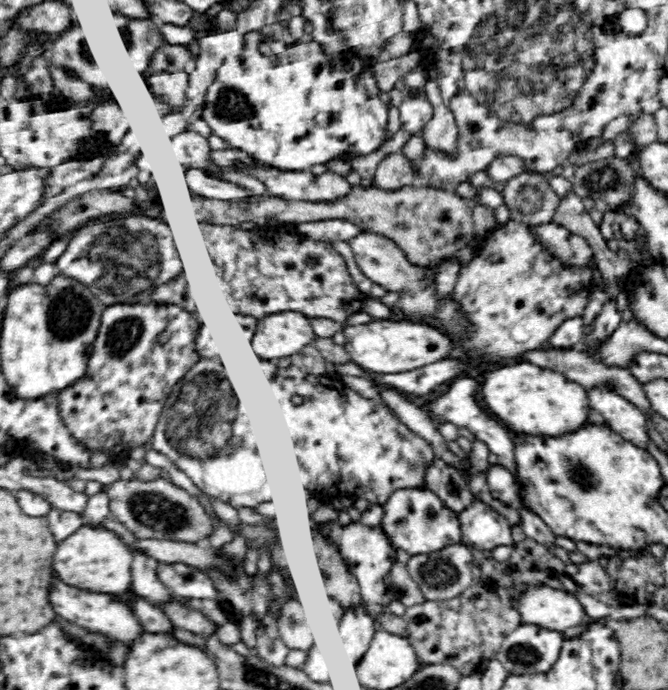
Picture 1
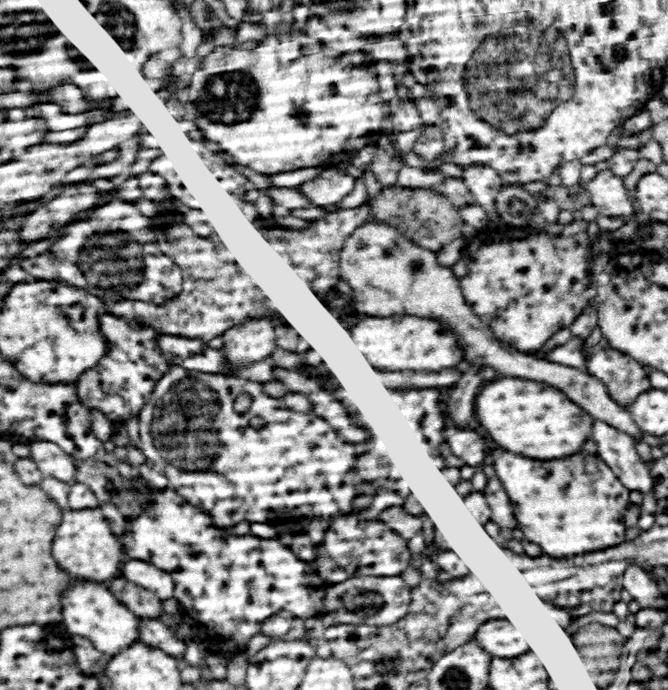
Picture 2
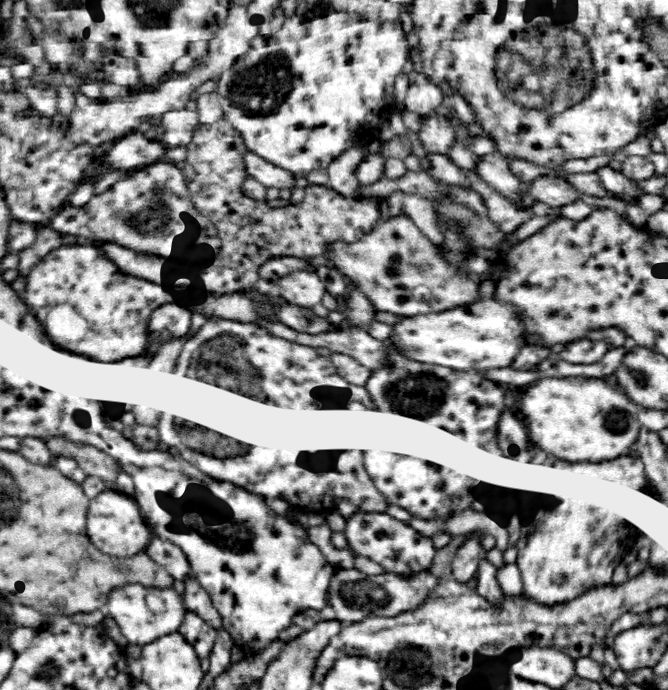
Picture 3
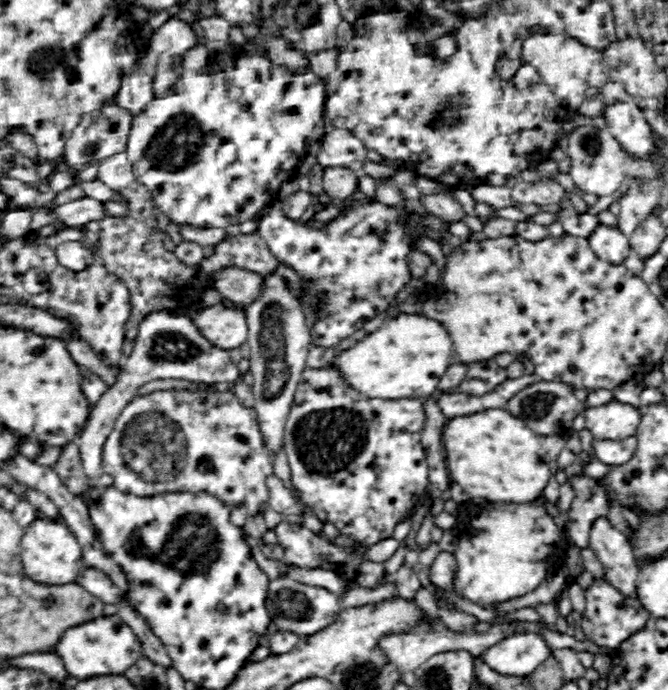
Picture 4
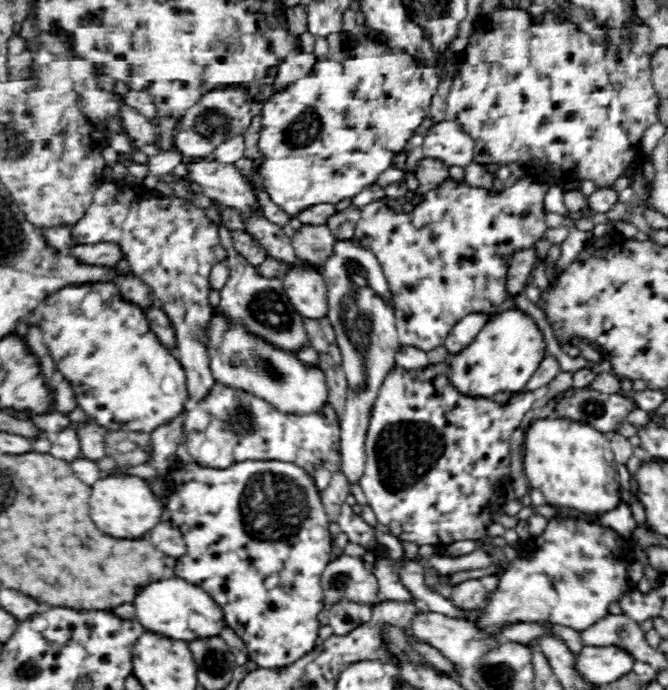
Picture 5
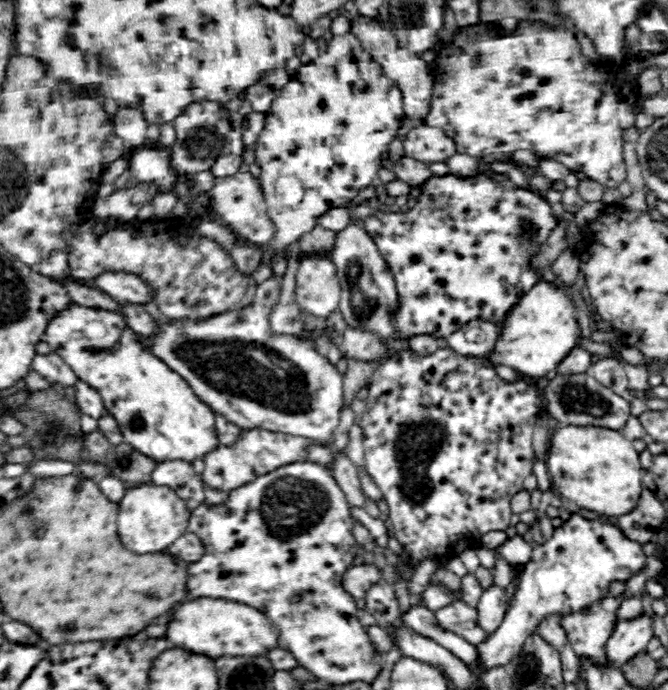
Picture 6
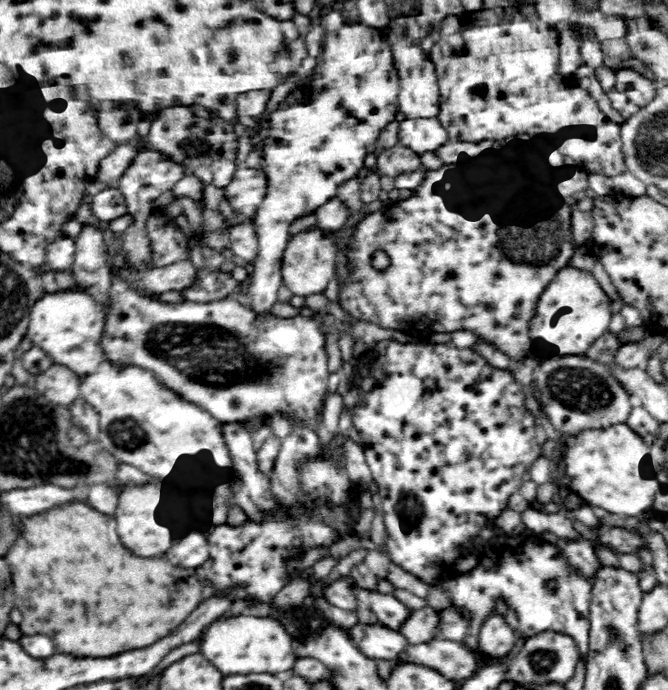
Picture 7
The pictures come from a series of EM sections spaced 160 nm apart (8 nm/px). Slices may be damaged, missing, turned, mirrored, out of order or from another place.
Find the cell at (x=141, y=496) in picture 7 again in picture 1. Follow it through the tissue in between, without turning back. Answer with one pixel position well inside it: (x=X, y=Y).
(x=93, y=559)

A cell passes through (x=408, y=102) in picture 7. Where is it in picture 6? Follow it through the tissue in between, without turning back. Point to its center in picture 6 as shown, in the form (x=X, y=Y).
(x=413, y=76)

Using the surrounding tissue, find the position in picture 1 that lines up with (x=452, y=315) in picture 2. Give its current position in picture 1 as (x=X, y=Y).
(x=468, y=315)

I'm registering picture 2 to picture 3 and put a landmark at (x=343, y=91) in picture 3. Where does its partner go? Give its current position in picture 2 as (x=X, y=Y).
(x=322, y=112)

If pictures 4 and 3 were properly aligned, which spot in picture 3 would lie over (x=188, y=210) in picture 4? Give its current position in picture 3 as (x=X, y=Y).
(x=276, y=159)

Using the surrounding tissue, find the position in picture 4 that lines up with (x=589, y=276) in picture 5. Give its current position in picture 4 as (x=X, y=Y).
(x=503, y=267)

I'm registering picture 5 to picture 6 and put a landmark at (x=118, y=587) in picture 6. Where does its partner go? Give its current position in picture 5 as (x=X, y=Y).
(x=100, y=563)

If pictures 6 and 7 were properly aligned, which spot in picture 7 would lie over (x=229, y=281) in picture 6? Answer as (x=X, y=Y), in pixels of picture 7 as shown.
(x=223, y=273)

